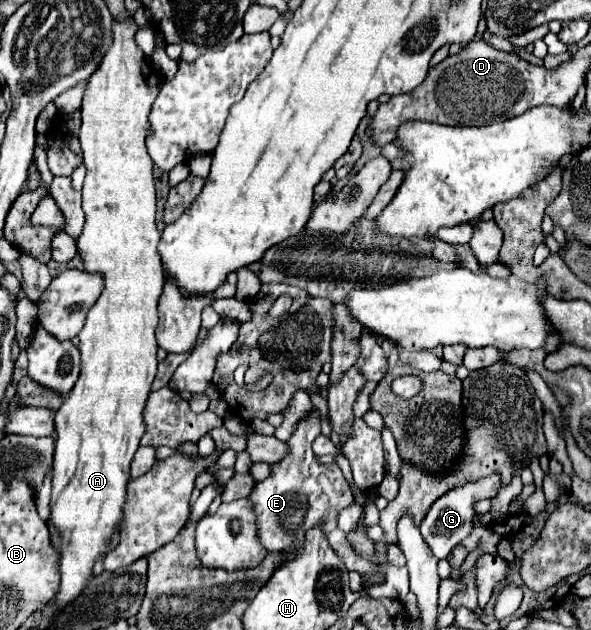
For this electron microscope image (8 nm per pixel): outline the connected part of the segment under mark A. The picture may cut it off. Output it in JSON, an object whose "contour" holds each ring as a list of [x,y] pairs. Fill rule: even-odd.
{"contour":[[[130,17],[128,21],[114,19],[112,23],[112,45],[98,65],[96,73],[88,79],[82,107],[80,107],[80,147],[86,167],[86,181],[82,189],[82,209],[86,213],[86,223],[82,235],[78,237],[78,253],[84,261],[84,271],[100,273],[104,277],[104,289],[98,301],[86,315],[86,323],[78,335],[80,349],[80,377],[74,389],[68,393],[60,409],[54,413],[54,427],[58,433],[54,467],[52,467],[52,519],[50,533],[52,543],[60,551],[60,591],[52,601],[58,609],[74,601],[86,581],[92,577],[92,567],[100,555],[104,555],[106,545],[122,523],[122,505],[126,499],[126,485],[132,457],[144,435],[142,411],[150,395],[152,381],[156,377],[156,325],[158,325],[158,299],[164,289],[164,271],[160,255],[156,251],[160,233],[154,223],[156,215],[156,187],[152,175],[152,159],[146,153],[146,137],[152,133],[148,121],[154,99],[160,93],[162,77],[156,73],[154,65],[146,59],[142,49],[136,45],[134,35],[138,25]]]}

